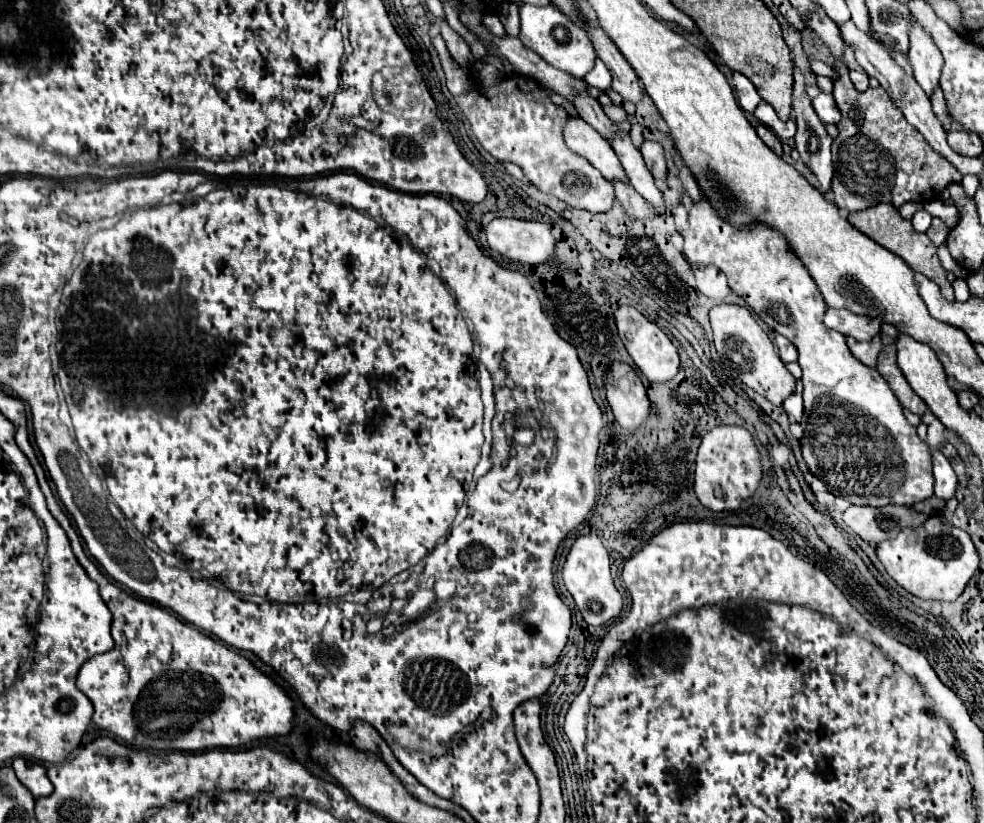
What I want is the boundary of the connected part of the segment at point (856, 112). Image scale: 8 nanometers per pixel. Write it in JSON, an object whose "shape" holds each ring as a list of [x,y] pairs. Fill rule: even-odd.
{"shape":[[[824,10],[812,14],[812,30],[830,48],[832,68],[838,74],[834,78],[832,92],[842,114],[842,120],[836,124],[840,134],[832,144],[832,192],[836,206],[846,212],[856,212],[880,202],[890,202],[894,208],[900,208],[906,202],[926,204],[932,198],[938,198],[950,182],[960,182],[962,176],[956,174],[956,168],[950,162],[944,162],[944,158],[940,158],[940,154],[936,154],[928,142],[924,142],[924,136],[906,122],[904,114],[892,104],[882,88],[858,92],[852,86],[848,66],[842,60],[846,44],[840,28],[828,20]]]}

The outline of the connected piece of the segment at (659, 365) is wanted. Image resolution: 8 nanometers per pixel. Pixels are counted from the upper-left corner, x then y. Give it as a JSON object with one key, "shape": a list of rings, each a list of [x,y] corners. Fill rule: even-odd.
{"shape":[[[620,306],[616,310],[616,326],[618,326],[618,334],[620,334],[628,354],[632,356],[632,360],[640,368],[640,372],[648,378],[648,382],[664,384],[664,382],[672,380],[678,374],[680,356],[678,356],[676,346],[672,344],[672,340],[654,322],[646,320],[636,308]]]}

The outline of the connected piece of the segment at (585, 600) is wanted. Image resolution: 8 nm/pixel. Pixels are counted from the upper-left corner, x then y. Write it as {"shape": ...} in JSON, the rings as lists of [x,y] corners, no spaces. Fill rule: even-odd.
{"shape":[[[594,532],[584,534],[584,536],[574,540],[574,544],[572,544],[572,548],[566,556],[566,562],[564,562],[562,578],[564,578],[566,590],[572,594],[582,618],[588,624],[604,626],[620,614],[622,596],[614,588],[614,582],[612,582],[612,576],[610,576],[610,558],[608,558],[608,552],[606,552],[602,540]]]}

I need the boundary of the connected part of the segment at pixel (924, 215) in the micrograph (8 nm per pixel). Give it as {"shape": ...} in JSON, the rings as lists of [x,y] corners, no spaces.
{"shape":[[[918,210],[912,218],[912,224],[914,224],[916,232],[926,232],[930,228],[930,222],[932,222],[932,216],[926,210]]]}

